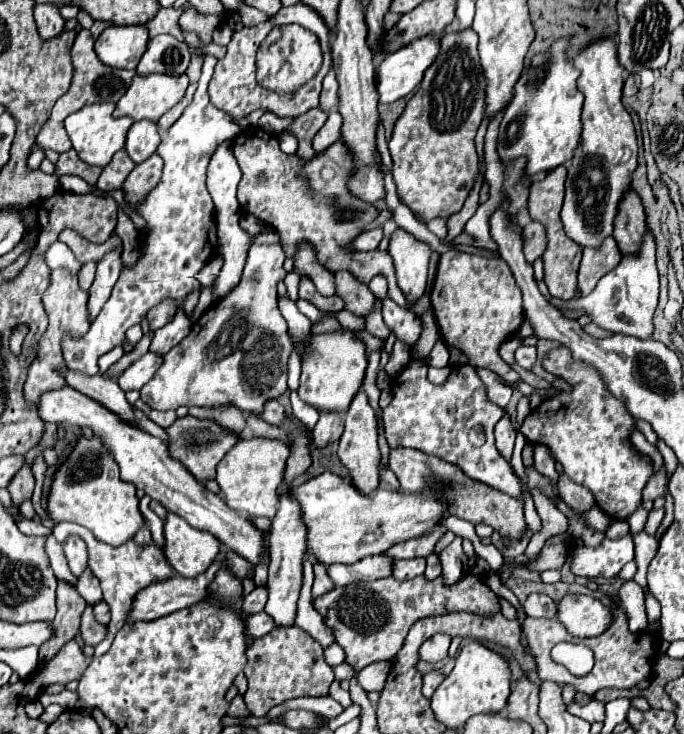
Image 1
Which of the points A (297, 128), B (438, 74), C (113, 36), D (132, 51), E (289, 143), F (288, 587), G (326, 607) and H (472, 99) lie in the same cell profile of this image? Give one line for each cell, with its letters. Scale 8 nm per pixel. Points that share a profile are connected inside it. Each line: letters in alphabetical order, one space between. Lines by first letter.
A
B H
C D
E
F
G

